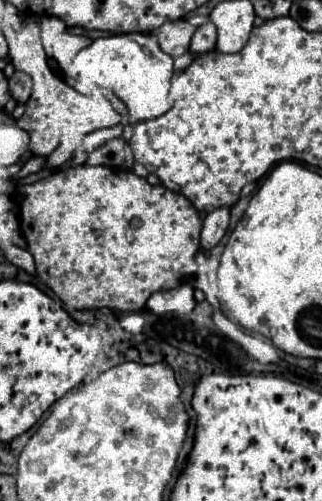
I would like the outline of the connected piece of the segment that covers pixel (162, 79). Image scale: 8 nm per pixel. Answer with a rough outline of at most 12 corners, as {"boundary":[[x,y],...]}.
{"boundary":[[156,34],[98,38],[72,70],[110,88],[130,124],[170,108],[174,60]]}

